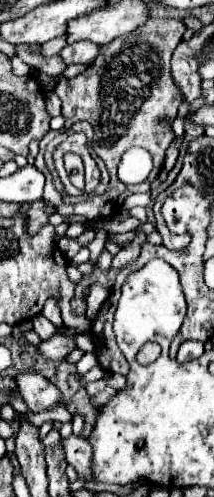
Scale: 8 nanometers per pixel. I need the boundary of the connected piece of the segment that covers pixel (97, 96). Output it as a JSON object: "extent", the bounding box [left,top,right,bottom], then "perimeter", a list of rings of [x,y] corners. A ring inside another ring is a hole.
{"extent":[35,18,185,220],"perimeter":[[[149,18],[143,26],[139,26],[135,32],[131,34],[125,34],[125,36],[119,36],[111,42],[111,58],[97,58],[95,64],[91,64],[83,74],[77,74],[73,78],[63,78],[55,86],[54,92],[61,99],[62,115],[65,116],[67,124],[65,128],[73,126],[77,120],[87,120],[91,126],[93,126],[93,140],[91,140],[91,146],[95,146],[95,154],[105,162],[109,174],[111,174],[111,182],[109,182],[109,188],[105,194],[101,196],[93,196],[89,198],[87,202],[81,202],[81,204],[66,204],[62,200],[61,194],[56,190],[53,181],[51,181],[51,175],[47,170],[44,153],[47,144],[57,136],[55,130],[49,130],[47,136],[39,142],[39,152],[37,158],[35,158],[35,166],[43,172],[45,176],[45,186],[43,198],[55,206],[55,210],[63,216],[85,216],[87,220],[103,220],[103,218],[111,218],[111,214],[115,214],[117,210],[123,208],[123,198],[125,198],[125,184],[117,178],[117,166],[121,162],[121,156],[125,150],[129,150],[131,146],[141,146],[145,148],[151,156],[153,156],[153,172],[149,176],[147,182],[143,184],[137,184],[137,186],[127,186],[129,192],[147,192],[149,190],[149,184],[151,180],[157,178],[161,166],[163,166],[163,160],[165,160],[165,152],[169,148],[169,144],[173,142],[173,132],[153,132],[153,128],[159,128],[155,126],[155,118],[159,118],[159,114],[171,114],[171,118],[177,116],[179,112],[179,106],[183,102],[183,94],[181,90],[177,88],[175,80],[171,78],[171,54],[173,50],[177,48],[177,44],[181,42],[183,34],[185,34],[185,26],[181,20],[171,20],[171,18]]]}

